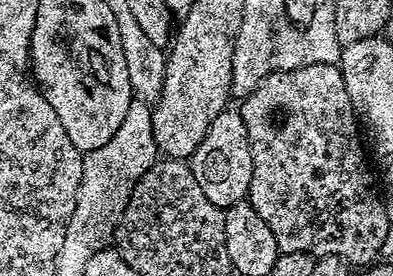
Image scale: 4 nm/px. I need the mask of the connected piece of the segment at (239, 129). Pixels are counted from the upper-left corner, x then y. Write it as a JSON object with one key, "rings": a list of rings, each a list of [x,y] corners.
{"rings":[[[227,108],[219,112],[215,120],[211,120],[211,128],[207,128],[207,136],[203,136],[199,148],[195,148],[193,157],[188,159],[188,164],[196,182],[199,183],[199,188],[203,188],[211,204],[228,208],[248,199],[253,161],[247,124],[243,124],[240,109]]]}

